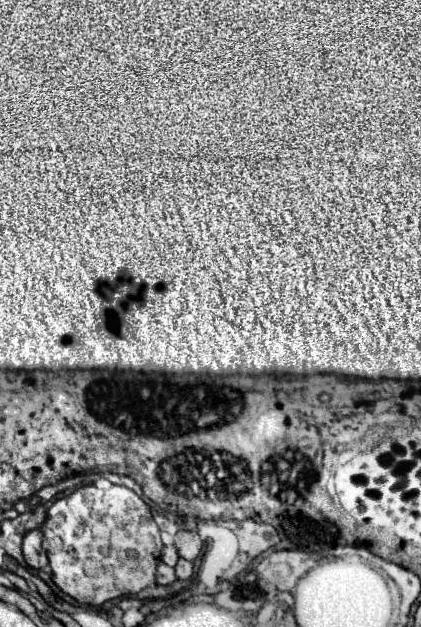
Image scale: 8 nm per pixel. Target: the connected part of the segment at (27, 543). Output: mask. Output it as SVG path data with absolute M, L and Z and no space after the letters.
M37 528L25 532L25 536L23 536L23 556L31 568L45 568L47 566L47 554L41 546L41 540L43 540L43 534Z

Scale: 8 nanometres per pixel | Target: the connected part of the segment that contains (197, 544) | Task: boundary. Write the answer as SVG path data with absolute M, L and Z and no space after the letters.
M179 530L175 534L175 548L179 552L181 558L185 560L195 560L203 548L203 542L199 538L197 532L189 532L189 530Z

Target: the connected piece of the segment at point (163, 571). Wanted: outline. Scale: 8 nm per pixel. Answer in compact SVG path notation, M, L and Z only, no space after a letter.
M159 562L159 566L157 566L157 584L163 584L163 586L173 584L175 578L177 578L175 570L171 566L165 566L163 562Z

